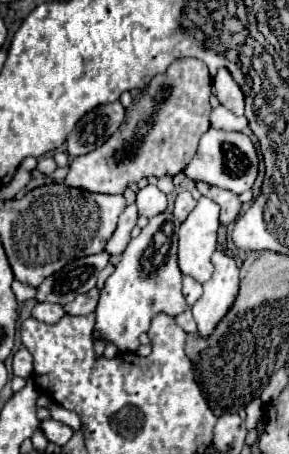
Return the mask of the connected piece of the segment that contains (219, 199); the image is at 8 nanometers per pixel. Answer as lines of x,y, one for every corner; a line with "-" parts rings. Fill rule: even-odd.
197,181
195,187
201,191
201,195
213,199
221,207
221,223
223,225
235,223
235,219
241,213
241,207
243,207
243,203
239,201
237,193
227,191
227,189
219,189
219,187
213,187
213,185
207,185
203,181

